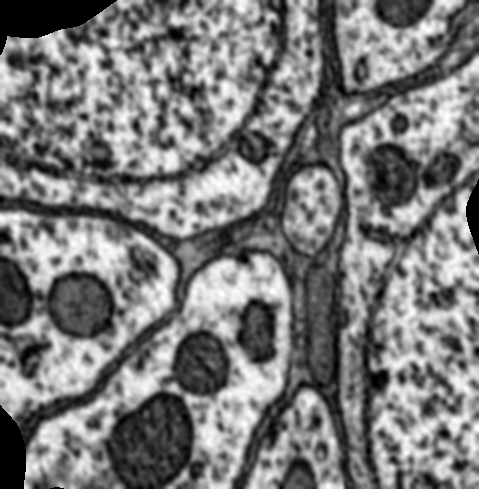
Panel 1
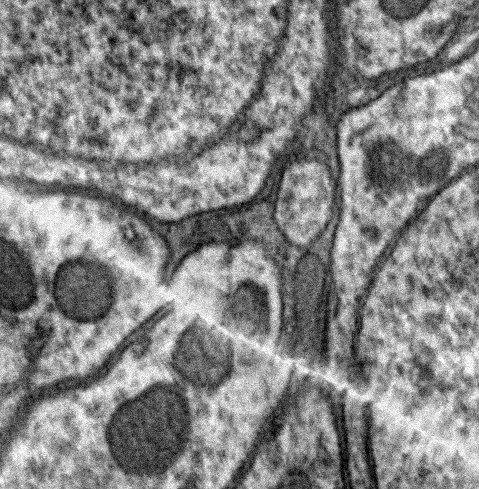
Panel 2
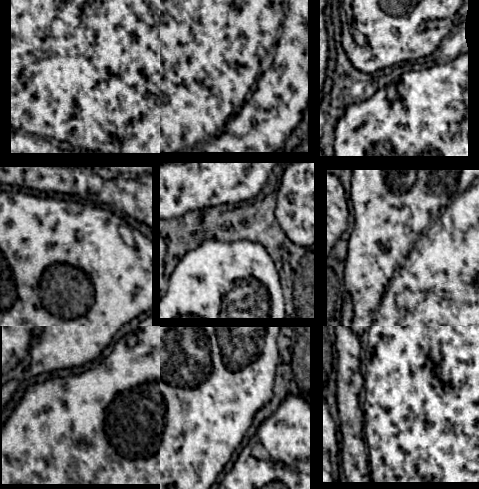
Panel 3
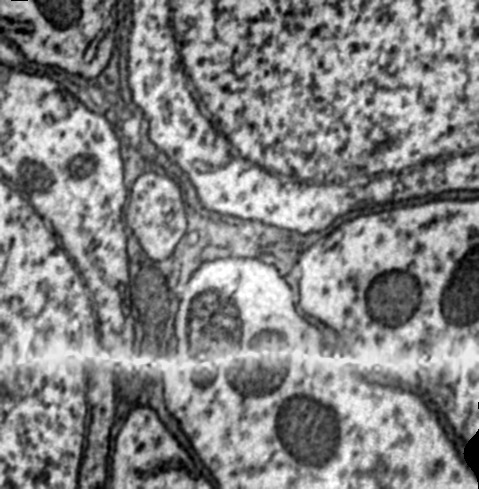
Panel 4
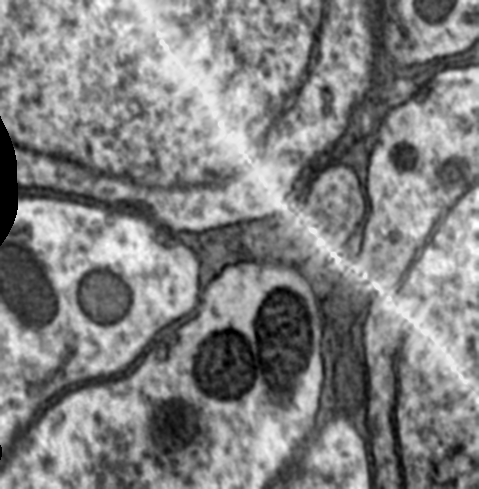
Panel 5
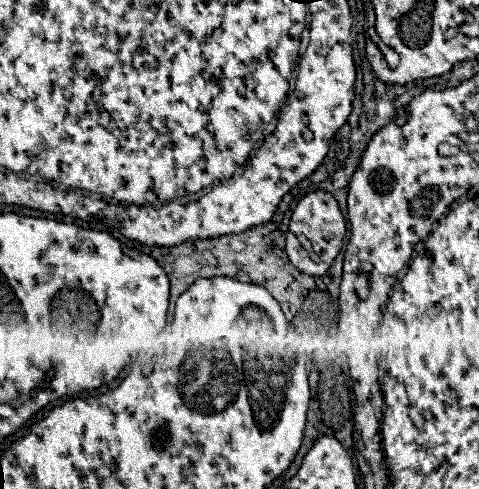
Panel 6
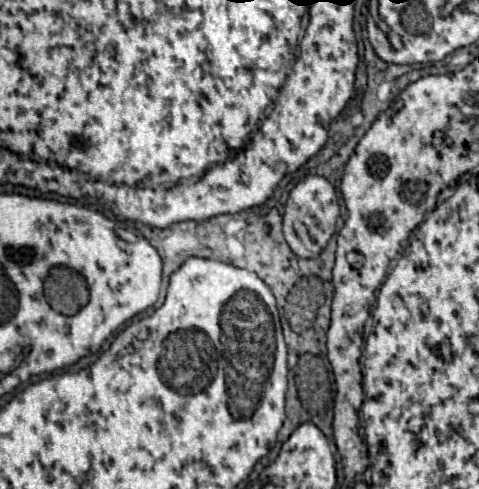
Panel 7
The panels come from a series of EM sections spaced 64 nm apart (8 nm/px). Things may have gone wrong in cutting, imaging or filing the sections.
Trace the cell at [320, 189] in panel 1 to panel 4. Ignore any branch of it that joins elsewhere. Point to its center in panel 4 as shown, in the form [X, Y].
[155, 213]

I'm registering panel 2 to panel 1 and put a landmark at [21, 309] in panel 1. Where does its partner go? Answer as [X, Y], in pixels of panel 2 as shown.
[26, 292]

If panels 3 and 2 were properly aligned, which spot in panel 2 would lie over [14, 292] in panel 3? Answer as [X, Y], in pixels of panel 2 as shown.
[29, 292]

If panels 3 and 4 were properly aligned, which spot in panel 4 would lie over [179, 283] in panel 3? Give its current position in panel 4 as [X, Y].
[280, 298]

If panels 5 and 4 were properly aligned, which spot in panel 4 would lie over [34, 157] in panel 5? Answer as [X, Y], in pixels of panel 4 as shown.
[467, 160]

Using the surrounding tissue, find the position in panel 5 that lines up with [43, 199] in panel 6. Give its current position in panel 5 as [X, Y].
[73, 184]

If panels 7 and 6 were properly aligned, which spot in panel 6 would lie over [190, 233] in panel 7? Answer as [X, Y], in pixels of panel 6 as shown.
[195, 253]

